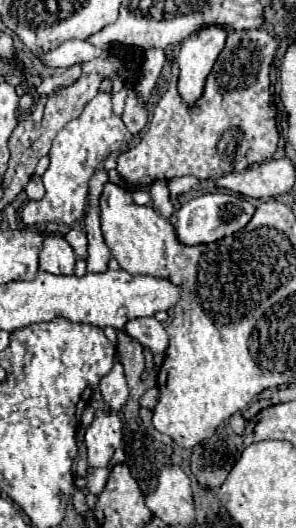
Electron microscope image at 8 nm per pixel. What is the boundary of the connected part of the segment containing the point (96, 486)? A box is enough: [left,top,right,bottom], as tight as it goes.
[76,469,108,495]

